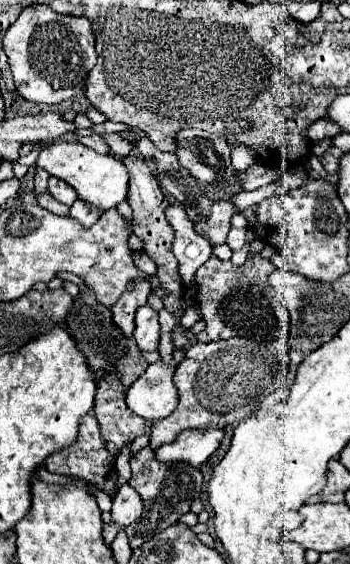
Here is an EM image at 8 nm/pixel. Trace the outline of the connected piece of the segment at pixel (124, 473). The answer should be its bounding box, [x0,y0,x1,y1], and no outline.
[110,446,130,498]

